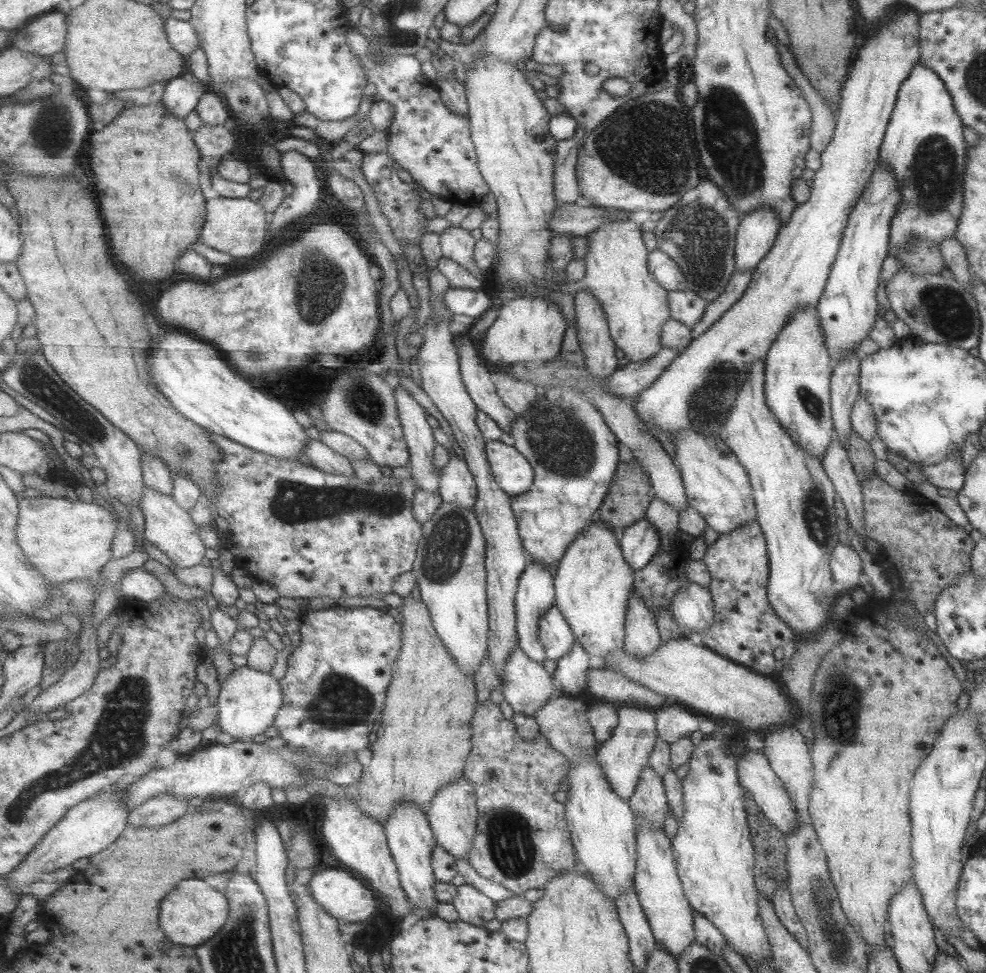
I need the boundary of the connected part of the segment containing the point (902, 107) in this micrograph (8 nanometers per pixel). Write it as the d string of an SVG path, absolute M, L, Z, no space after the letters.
M919 62L901 85L879 148L879 162L891 168L902 193L890 223L889 252L905 250L913 238L941 246L947 236L955 236L963 209L963 179L969 151L962 130L964 123L944 82Z

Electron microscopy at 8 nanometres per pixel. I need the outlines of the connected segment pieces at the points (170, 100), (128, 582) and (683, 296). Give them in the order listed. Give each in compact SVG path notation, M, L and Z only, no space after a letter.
M179 77L169 82L162 102L166 103L170 113L180 119L186 119L192 112L197 111L202 97L211 91L211 87L200 80L191 82Z
M144 567L131 570L122 583L122 594L132 601L154 602L168 595L166 584Z
M693 290L669 291L668 304L671 318L694 329L702 315L705 313L709 302L699 297Z

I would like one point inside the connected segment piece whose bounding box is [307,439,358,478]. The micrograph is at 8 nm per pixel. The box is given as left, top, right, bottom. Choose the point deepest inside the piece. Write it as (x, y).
(324, 457)

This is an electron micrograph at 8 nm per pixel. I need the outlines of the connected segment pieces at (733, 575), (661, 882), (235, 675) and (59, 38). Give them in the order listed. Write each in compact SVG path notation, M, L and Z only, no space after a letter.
M752 521L723 534L713 546L706 548L702 562L711 574L709 590L715 610L715 622L701 633L704 646L754 672L774 677L780 666L774 650L784 648L796 638L793 628L776 614L768 601L770 560L760 524Z
M637 822L637 866L635 891L650 923L657 946L678 957L695 941L694 913L679 879L673 846L662 826Z
M246 666L236 669L223 683L219 702L220 726L232 737L251 740L258 734L266 734L275 726L280 711L286 704L286 695L281 680L270 672Z
M54 10L14 31L11 46L28 54L53 57L66 50L69 34L69 16L65 12Z

